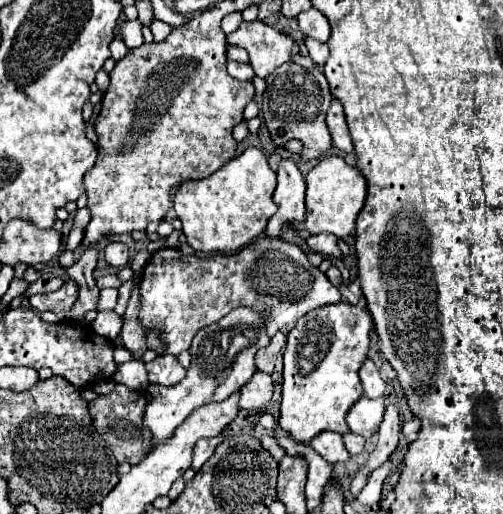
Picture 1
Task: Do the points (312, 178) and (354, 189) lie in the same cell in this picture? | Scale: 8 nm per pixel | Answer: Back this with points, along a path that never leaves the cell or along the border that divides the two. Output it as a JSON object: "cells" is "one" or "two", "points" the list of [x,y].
{"cells":"one","points":[[328,184]]}

